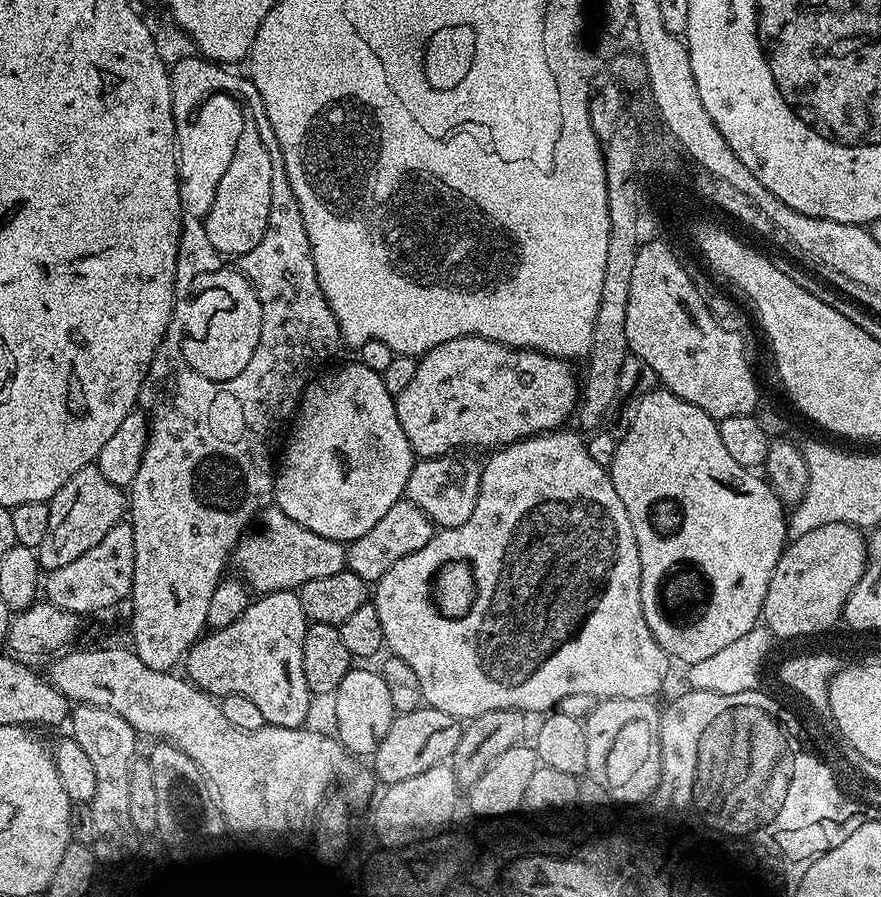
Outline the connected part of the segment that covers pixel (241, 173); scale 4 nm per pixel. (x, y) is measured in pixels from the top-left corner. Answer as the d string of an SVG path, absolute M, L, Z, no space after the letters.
M251 118L245 119L243 128L240 129L238 146L234 146L234 158L230 160L230 166L226 168L226 174L222 174L220 181L215 183L216 193L212 196L212 206L203 217L204 229L208 235L208 241L213 253L239 258L250 254L258 242L266 234L266 226L270 218L270 154L262 137L258 135L258 126Z

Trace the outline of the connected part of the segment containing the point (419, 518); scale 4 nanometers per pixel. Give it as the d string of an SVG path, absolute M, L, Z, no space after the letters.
M401 498L394 502L394 506L390 506L390 510L386 510L386 514L382 514L382 518L378 518L378 522L374 522L374 526L370 526L370 530L366 530L366 534L347 545L347 571L369 582L378 581L386 574L386 570L390 570L390 566L394 566L394 562L406 558L406 554L422 550L422 546L426 546L433 535L434 525L427 513L414 502Z

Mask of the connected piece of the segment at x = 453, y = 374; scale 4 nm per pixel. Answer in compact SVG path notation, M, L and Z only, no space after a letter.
M458 336L450 338L434 346L428 352L419 357L414 378L410 381L410 386L402 390L402 394L395 397L396 413L398 422L402 422L402 430L410 442L413 453L417 457L427 458L429 456L447 456L455 453L457 450L472 450L468 448L488 448L495 450L504 447L505 444L513 444L519 440L524 440L528 436L539 436L545 432L555 432L563 429L564 424L577 411L578 407L578 384L576 388L576 376L572 373L572 368L567 359L558 356L549 356L547 352L538 352L535 350L521 350L519 348L510 348L507 344L499 344L498 341L492 340L489 336Z

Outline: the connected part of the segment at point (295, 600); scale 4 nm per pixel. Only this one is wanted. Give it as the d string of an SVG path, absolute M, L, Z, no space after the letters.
M295 591L270 592L253 599L230 626L201 635L188 650L187 679L201 690L217 688L220 694L238 692L248 696L262 710L265 721L288 728L301 727L313 696L302 666L302 642L309 619Z

